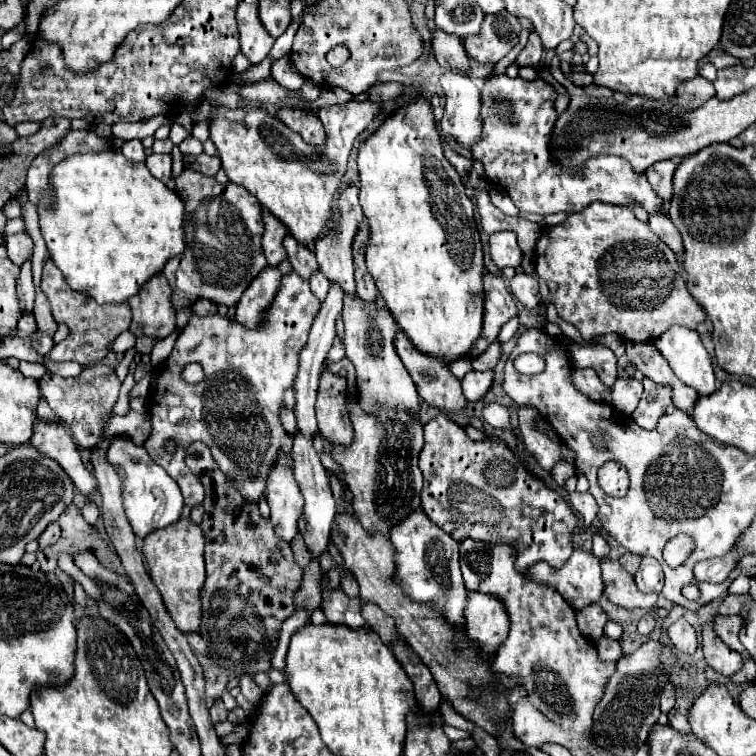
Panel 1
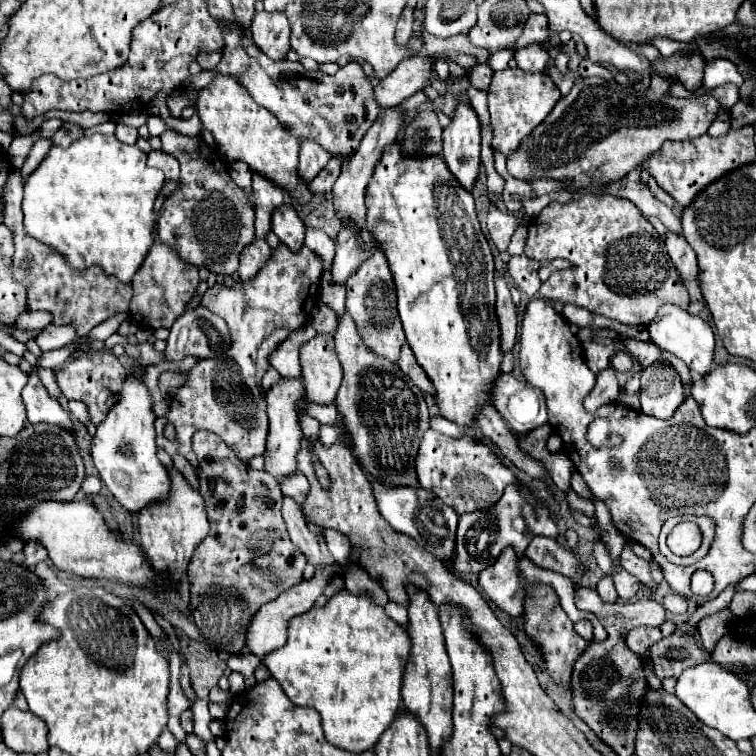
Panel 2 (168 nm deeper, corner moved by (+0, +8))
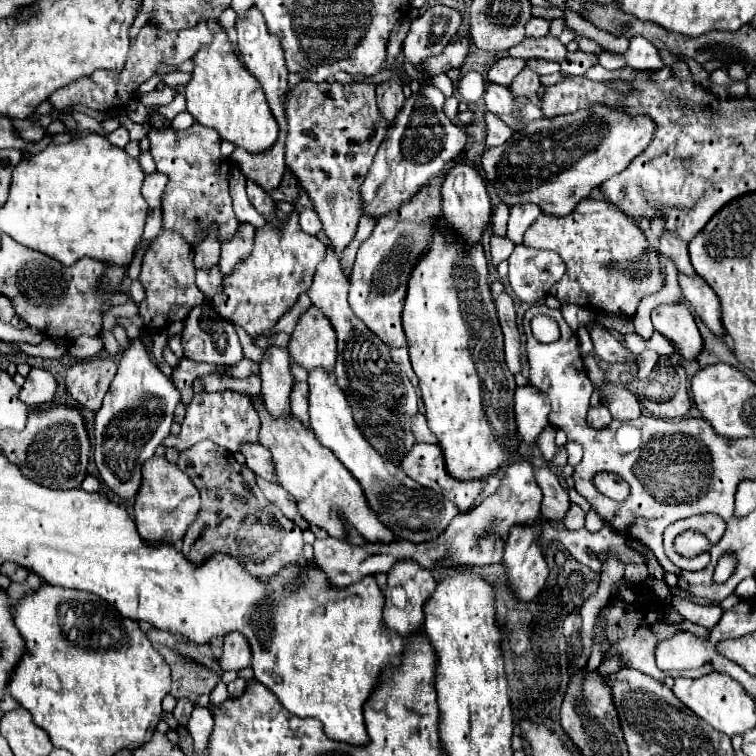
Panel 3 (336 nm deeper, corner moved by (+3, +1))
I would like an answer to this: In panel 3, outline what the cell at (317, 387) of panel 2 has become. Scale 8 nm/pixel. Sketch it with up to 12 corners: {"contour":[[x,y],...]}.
{"contour":[[310,306],[292,332],[292,364],[334,374],[336,334]]}

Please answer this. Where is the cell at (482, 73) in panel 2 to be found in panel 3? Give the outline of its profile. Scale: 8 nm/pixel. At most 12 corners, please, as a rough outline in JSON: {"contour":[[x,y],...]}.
{"contour":[[496,82],[486,84],[488,112],[502,116],[512,110],[512,94]]}

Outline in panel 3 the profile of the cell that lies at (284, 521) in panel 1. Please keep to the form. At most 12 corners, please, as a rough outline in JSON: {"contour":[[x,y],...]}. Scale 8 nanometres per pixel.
{"contour":[[266,348],[260,364],[262,400],[276,418],[290,416],[286,348]]}

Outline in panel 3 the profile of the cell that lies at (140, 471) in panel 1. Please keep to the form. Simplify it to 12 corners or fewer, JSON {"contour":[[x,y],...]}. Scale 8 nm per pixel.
{"contour":[[140,340],[94,420],[94,462],[122,500],[170,434],[180,392]]}

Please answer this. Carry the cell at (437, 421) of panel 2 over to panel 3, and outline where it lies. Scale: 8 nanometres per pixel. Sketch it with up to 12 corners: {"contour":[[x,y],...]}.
{"contour":[[422,414],[412,418],[416,442],[438,444]]}

